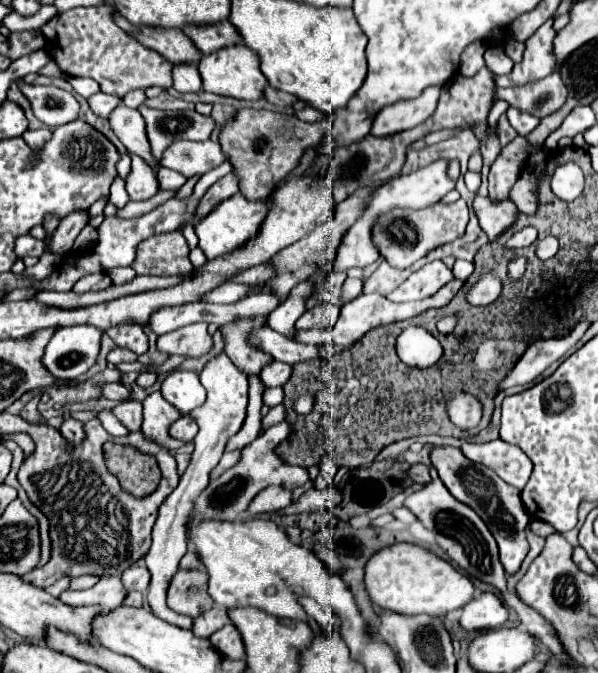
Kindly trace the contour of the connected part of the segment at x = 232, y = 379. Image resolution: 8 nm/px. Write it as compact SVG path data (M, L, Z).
M226 354L212 358L204 366L204 370L200 372L200 382L208 392L208 398L206 398L202 408L196 408L194 412L190 412L194 416L194 420L198 422L198 428L200 428L198 434L196 434L196 440L194 440L196 450L192 452L192 458L190 458L186 472L180 476L178 488L170 494L166 504L162 504L162 508L160 508L158 524L154 524L154 532L152 532L152 546L150 546L150 552L144 558L146 568L152 574L148 594L146 594L146 602L148 602L150 612L154 616L162 618L164 622L174 624L178 628L186 628L186 630L192 628L192 618L182 616L182 614L170 610L166 606L166 590L168 590L170 580L178 572L180 558L188 550L188 546L186 546L186 524L188 524L188 516L192 514L194 500L206 488L210 470L218 464L218 460L224 454L226 440L242 428L244 418L246 418L246 406L248 406L248 378L242 376L242 372L238 372L238 368L230 362L230 358Z

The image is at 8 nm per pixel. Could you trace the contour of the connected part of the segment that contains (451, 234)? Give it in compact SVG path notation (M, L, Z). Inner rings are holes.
M460 198L454 204L436 202L434 206L422 208L422 210L404 210L394 208L386 214L382 214L374 222L372 230L372 242L380 250L380 254L386 258L386 262L394 268L408 268L418 258L426 256L430 250L452 242L464 234L464 228L468 224L468 206Z

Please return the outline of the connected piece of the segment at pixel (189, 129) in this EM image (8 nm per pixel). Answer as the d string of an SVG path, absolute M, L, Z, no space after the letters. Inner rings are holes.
M140 106L146 120L146 132L154 156L160 160L162 148L170 146L176 138L208 140L214 130L214 118L202 116L196 110L152 110Z

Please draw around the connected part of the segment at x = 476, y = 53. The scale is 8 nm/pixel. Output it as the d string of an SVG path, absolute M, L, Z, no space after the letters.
M474 42L464 48L460 58L460 74L462 76L474 76L480 68L484 68L484 44Z

